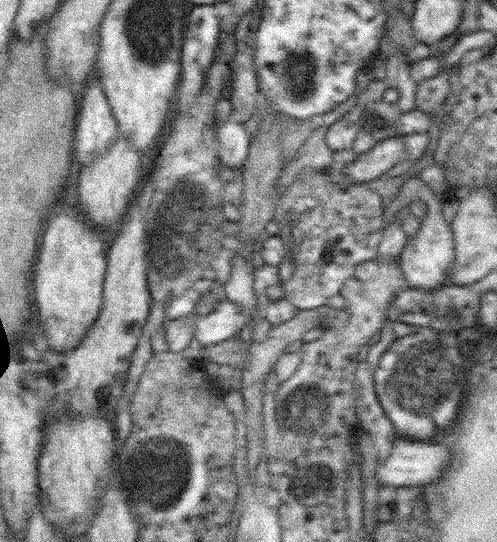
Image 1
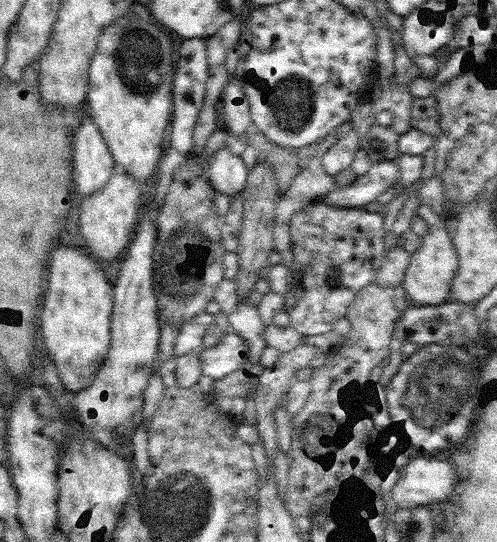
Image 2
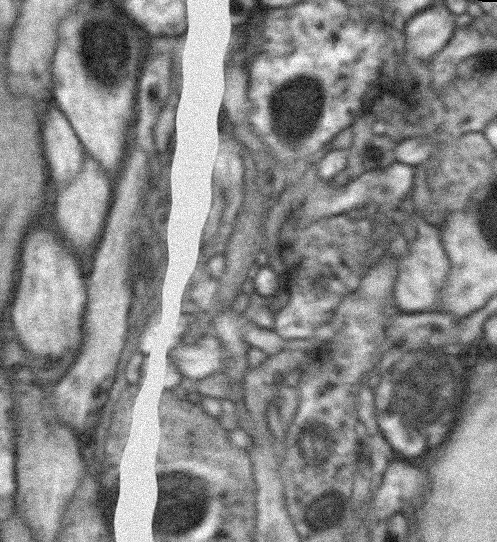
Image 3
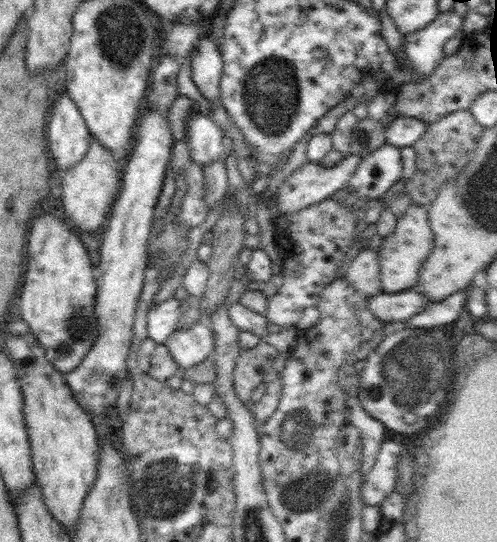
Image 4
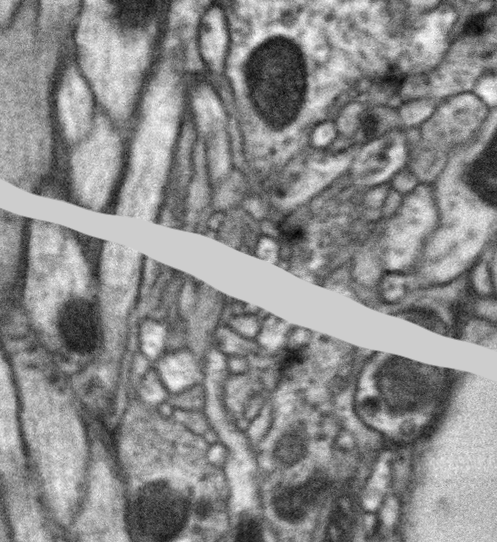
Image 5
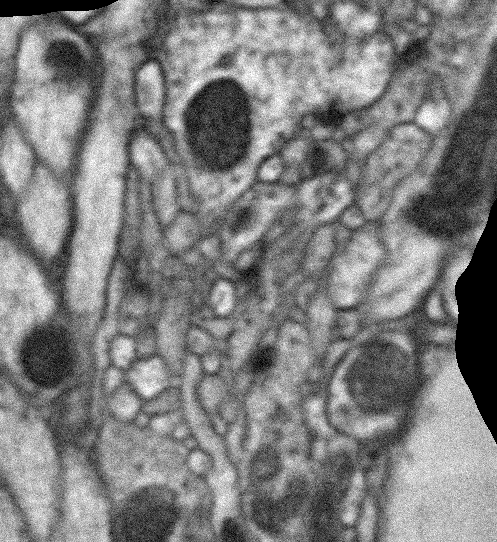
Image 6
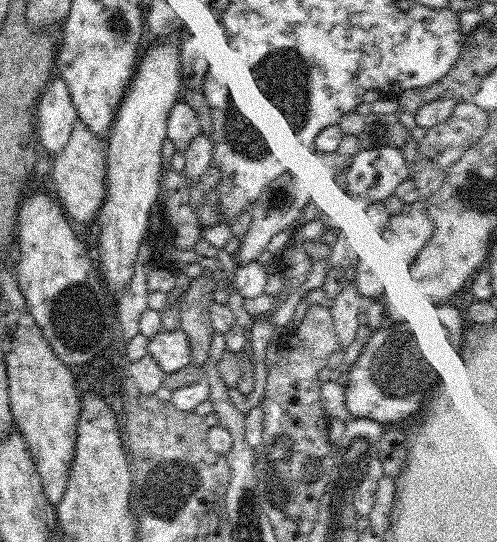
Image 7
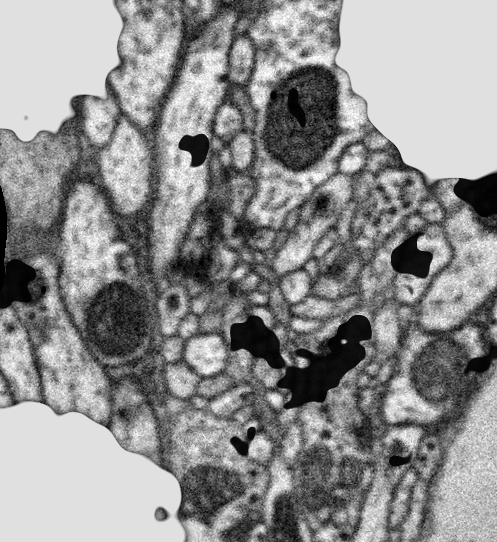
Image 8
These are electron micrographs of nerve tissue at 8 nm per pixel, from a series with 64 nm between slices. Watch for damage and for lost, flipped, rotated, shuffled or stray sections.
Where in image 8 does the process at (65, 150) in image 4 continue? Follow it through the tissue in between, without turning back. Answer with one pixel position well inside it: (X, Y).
(100, 112)

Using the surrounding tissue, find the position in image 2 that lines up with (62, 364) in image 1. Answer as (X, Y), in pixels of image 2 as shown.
(74, 407)

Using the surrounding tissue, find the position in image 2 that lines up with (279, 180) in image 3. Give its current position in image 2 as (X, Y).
(284, 176)

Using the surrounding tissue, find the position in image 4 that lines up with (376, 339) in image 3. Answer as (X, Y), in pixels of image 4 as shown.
(363, 321)

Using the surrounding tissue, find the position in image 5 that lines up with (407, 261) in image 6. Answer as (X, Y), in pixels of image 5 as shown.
(457, 225)

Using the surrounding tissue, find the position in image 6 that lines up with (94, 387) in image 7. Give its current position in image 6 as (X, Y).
(69, 421)

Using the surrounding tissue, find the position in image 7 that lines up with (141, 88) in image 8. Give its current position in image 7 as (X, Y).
(98, 83)

